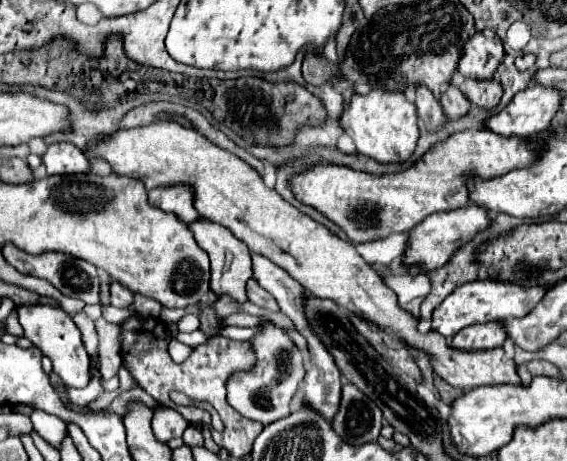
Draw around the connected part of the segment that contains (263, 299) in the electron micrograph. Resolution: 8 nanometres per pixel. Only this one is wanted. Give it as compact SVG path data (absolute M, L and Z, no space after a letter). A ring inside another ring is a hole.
M257 281L249 283L249 301L263 307L263 309L269 309L269 311L279 311L277 307L277 301L273 299L273 295L269 295L269 291L265 291Z

